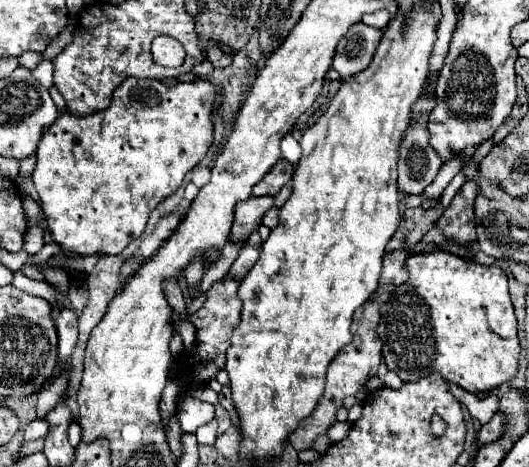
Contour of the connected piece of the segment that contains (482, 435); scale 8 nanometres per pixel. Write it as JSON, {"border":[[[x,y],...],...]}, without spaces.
{"border":[[[497,413],[489,423],[485,423],[483,427],[481,427],[481,431],[479,431],[479,443],[493,443],[493,441],[497,441],[499,437],[501,437],[501,429],[503,429],[503,417],[501,417],[501,413]]]}

